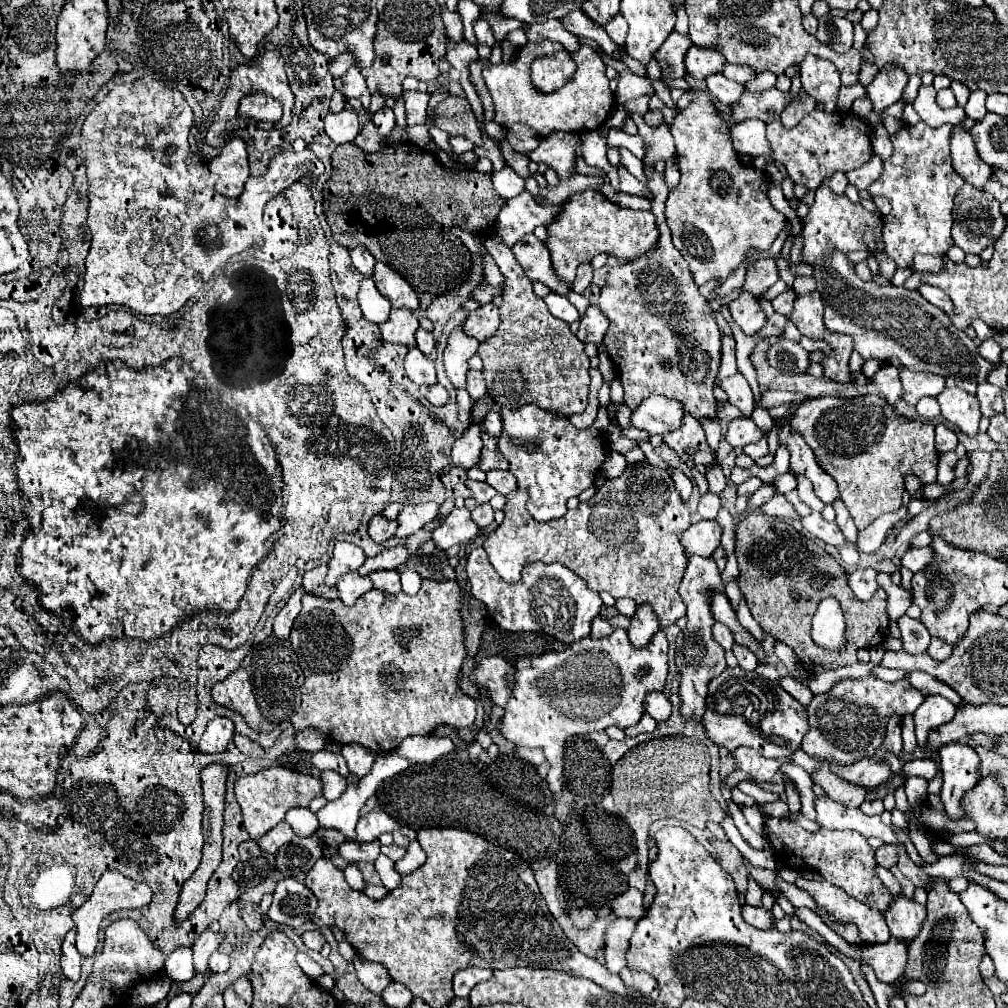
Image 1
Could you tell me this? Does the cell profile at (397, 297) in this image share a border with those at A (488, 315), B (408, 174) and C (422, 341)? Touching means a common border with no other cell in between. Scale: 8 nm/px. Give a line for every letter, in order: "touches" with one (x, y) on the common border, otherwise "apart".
A: apart
B: touches (403, 278)
C: apart

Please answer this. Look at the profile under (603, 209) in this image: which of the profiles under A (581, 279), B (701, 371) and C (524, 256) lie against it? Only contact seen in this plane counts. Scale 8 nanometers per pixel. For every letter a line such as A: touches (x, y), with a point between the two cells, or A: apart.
A: touches (575, 270)
B: touches (653, 245)
C: touches (551, 266)

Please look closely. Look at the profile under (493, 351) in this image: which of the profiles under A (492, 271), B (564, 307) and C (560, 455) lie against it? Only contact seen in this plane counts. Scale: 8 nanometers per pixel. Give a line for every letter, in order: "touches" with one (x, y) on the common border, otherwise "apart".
A: touches (497, 266)
B: touches (553, 314)
C: touches (538, 407)

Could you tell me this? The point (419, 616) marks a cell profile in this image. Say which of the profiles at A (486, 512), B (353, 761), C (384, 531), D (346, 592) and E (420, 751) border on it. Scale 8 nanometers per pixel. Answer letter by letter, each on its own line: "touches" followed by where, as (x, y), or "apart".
A: apart
B: touches (362, 745)
C: apart
D: touches (355, 601)
E: touches (412, 735)

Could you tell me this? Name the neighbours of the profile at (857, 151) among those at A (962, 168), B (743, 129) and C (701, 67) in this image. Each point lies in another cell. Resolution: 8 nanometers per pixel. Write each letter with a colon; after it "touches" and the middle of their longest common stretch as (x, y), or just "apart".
A: apart
B: touches (767, 140)
C: apart

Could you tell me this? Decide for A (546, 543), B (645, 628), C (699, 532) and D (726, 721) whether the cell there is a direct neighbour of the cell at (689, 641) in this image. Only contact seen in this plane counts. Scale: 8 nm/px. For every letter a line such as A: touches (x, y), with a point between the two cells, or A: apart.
A: touches (678, 588)
B: apart
C: touches (700, 555)
D: touches (707, 692)

